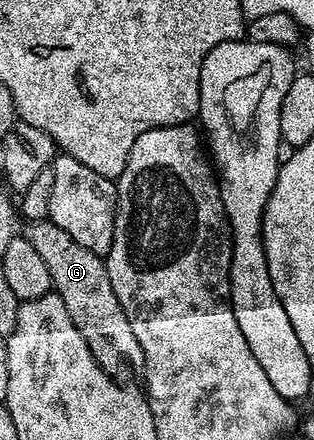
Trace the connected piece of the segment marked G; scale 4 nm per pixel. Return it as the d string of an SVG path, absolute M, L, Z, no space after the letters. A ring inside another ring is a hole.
M50 220L28 222L25 227L23 237L28 238L31 247L38 251L38 256L42 256L50 271L52 290L60 297L62 304L66 304L66 312L70 312L74 328L82 332L100 367L115 379L119 379L128 366L143 367L144 357L138 336L134 336L134 328L130 328L130 320L126 320L126 312L122 312L122 304L118 304L118 296L114 296L114 288L110 288L105 259L82 248L82 244L75 242Z

